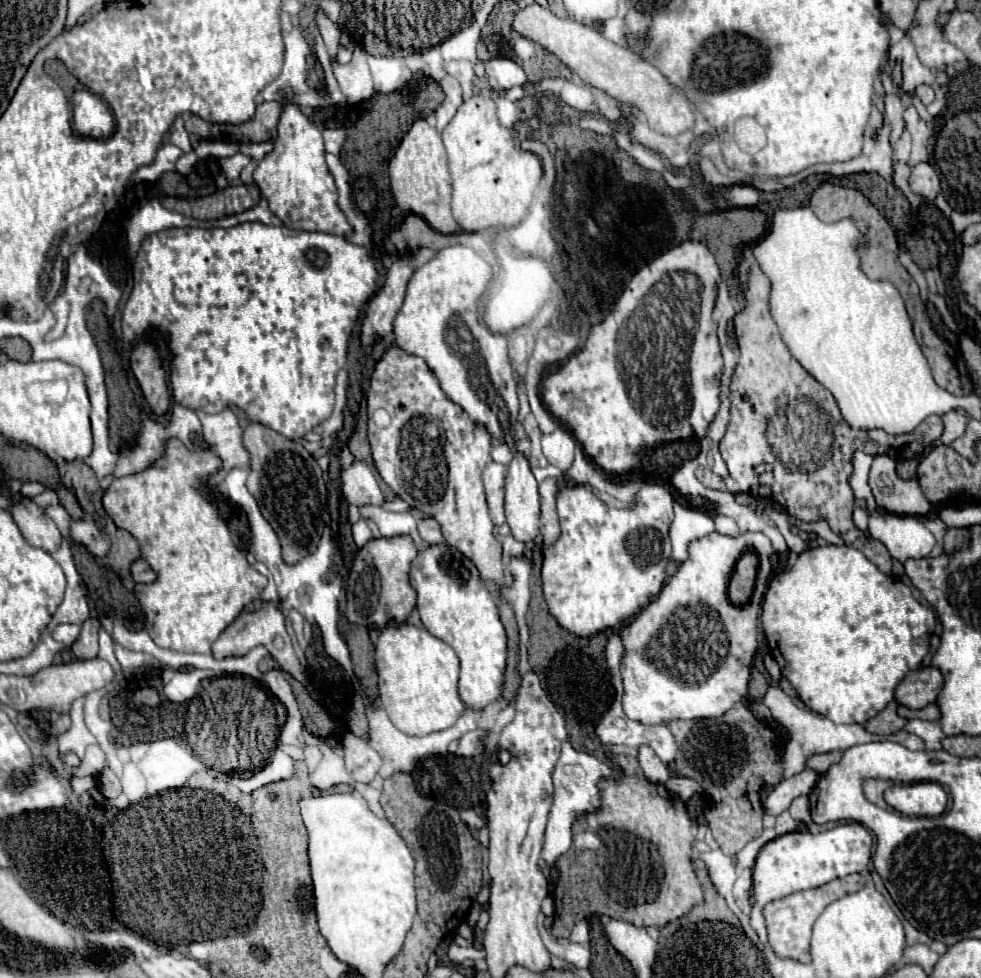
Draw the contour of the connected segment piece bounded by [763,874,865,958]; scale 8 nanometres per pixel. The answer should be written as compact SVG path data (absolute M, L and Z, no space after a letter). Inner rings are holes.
M849 874L845 878L837 878L833 882L827 882L825 886L819 888L811 888L811 890L803 890L803 892L795 892L791 896L785 896L781 900L771 902L769 906L765 906L763 914L767 920L767 930L769 930L769 944L773 948L773 952L779 958L803 958L803 956L811 956L809 954L809 940L811 940L811 928L815 924L815 920L819 918L819 914L837 898L843 898L847 894L853 894L857 890L861 890L863 886L863 878L859 874Z

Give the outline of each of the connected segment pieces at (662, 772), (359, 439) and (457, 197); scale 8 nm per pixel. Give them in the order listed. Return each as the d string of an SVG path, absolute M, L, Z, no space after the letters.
M641 746L639 748L639 764L641 764L643 774L647 776L647 780L651 780L655 784L665 784L669 780L667 764L663 764L657 758L657 754L653 752L653 748L649 748L649 746Z
M361 412L361 418L359 418L359 424L355 428L355 432L351 434L349 442L347 442L351 454L361 460L361 462L367 462L371 464L371 450L369 450L369 440L367 440L367 418L365 418L365 412Z
M485 96L465 100L441 132L441 138L451 174L451 214L461 230L479 232L497 226L517 226L531 204L543 168L535 154L517 148L513 130L499 124L495 102Z

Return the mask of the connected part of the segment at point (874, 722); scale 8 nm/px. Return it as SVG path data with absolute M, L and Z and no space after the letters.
M891 700L885 710L881 710L875 718L871 718L865 726L873 730L875 734L893 734L905 726L905 718L897 714L897 700Z

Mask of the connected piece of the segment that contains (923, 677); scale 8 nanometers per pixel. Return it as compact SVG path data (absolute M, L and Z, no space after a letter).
M919 668L905 676L905 680L897 686L895 698L899 704L919 710L937 700L937 694L943 688L943 676L937 668Z

